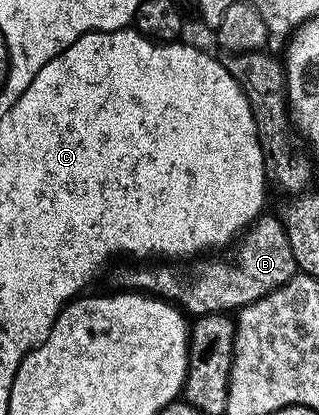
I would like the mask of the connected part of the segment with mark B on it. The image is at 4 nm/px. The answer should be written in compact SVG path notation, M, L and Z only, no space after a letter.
M261 215L244 230L235 242L229 261L204 261L197 269L183 269L183 264L156 263L153 269L128 269L120 281L125 290L139 291L172 302L185 314L204 317L208 313L239 311L250 303L270 295L295 277L298 270L294 251L290 251L290 239L279 216Z

